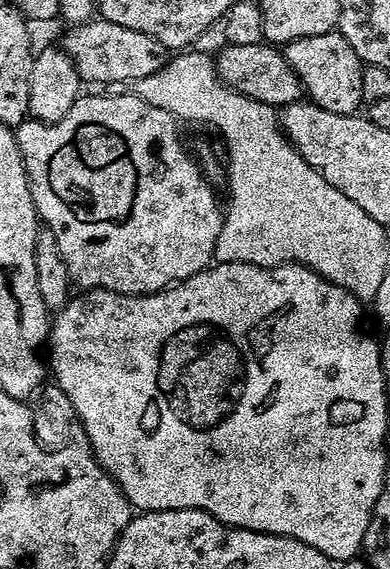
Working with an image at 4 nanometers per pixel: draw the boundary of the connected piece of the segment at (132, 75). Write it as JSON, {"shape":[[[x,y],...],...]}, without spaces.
{"shape":[[[92,17],[86,23],[77,23],[61,42],[62,50],[73,61],[80,80],[87,83],[127,83],[134,85],[141,77],[157,73],[167,64],[168,48],[161,46],[149,33],[125,29],[102,17]]]}

